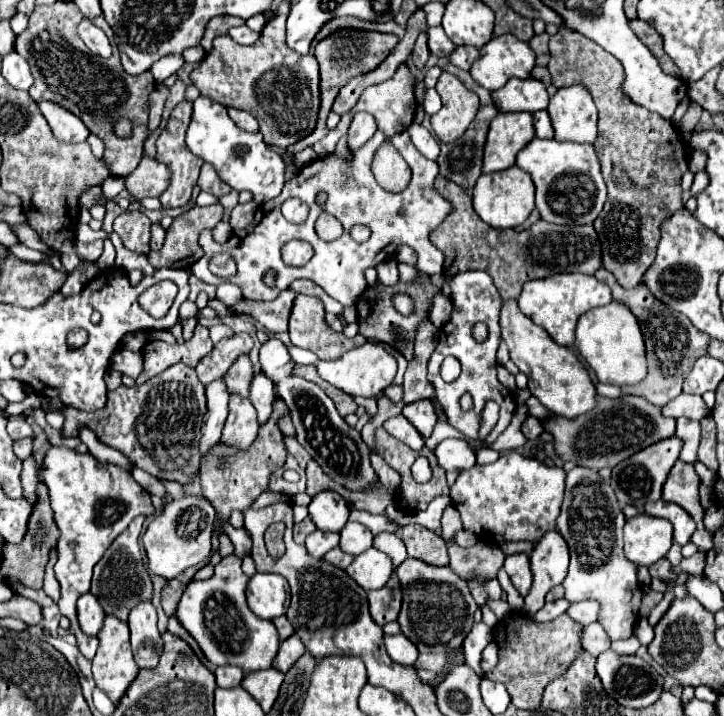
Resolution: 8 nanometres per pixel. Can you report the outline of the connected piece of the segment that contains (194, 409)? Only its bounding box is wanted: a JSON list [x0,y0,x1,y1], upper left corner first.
[59,365,205,481]

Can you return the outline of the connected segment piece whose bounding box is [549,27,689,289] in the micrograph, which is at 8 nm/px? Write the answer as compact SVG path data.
M561 27L549 41L551 61L549 61L549 73L553 77L553 85L557 89L577 85L581 83L593 97L597 111L599 111L599 137L593 143L597 159L601 163L603 179L607 185L607 201L601 211L601 215L595 219L595 231L601 241L601 263L603 269L611 271L617 279L617 283L625 289L631 289L641 283L643 273L649 269L649 265L655 259L657 239L659 239L659 223L669 217L669 213L675 213L683 207L681 201L681 177L689 169L687 165L687 145L681 143L677 129L671 121L665 121L657 117L657 113L649 113L647 109L641 109L639 105L631 105L631 101L621 93L621 65L617 65L617 59L613 59L605 49L601 49L595 41L589 41L587 37L581 37L579 33L573 33L565 27Z

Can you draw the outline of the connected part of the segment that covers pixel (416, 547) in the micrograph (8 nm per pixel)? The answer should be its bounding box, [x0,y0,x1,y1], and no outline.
[401,525,449,565]

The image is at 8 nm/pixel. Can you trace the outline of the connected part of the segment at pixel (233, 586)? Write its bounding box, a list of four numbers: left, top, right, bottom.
[175,555,279,673]

